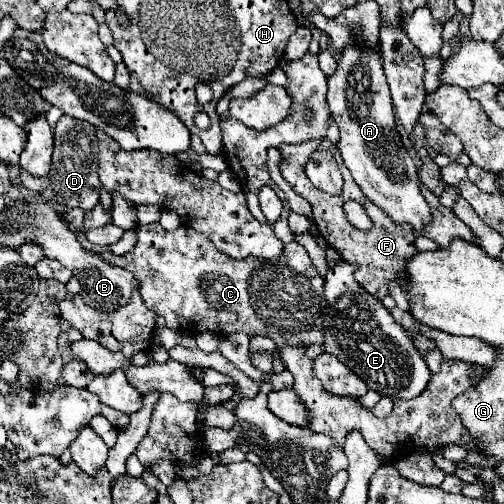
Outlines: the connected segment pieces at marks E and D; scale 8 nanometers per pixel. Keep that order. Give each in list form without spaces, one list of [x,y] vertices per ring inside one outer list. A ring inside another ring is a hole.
[[[336,260],[336,264],[328,268],[324,278],[324,294],[328,302],[328,312],[322,320],[326,342],[324,346],[307,347],[306,356],[314,360],[323,352],[334,354],[348,368],[352,368],[352,372],[356,372],[370,390],[392,396],[394,400],[418,396],[430,380],[430,370],[424,358],[414,348],[408,332],[396,324],[384,304],[354,280],[354,268],[348,262]]]
[[[62,116],[54,128],[54,154],[52,154],[52,170],[46,178],[28,176],[24,170],[20,172],[20,182],[36,190],[44,196],[44,200],[62,204],[68,208],[84,208],[92,210],[100,202],[100,180],[98,180],[98,138],[96,128],[84,120],[76,120],[72,116]]]

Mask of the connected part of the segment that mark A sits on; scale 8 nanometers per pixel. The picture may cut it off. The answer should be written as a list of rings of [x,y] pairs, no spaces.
[[[348,46],[338,60],[336,72],[328,78],[326,98],[332,120],[340,128],[338,150],[368,202],[382,208],[394,222],[410,224],[416,232],[422,234],[424,226],[432,224],[432,212],[420,192],[422,180],[418,176],[418,168],[408,150],[402,146],[400,134],[396,130],[394,106],[380,54],[374,50]]]

